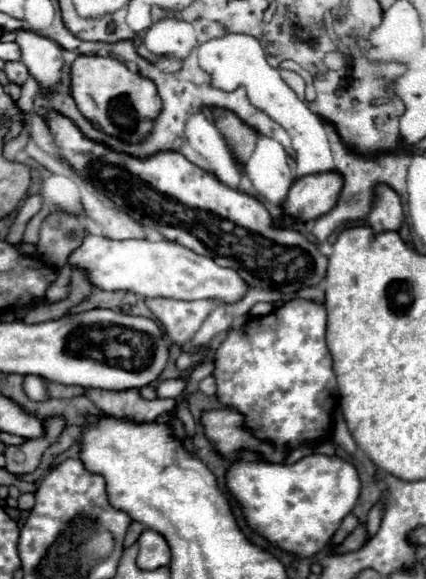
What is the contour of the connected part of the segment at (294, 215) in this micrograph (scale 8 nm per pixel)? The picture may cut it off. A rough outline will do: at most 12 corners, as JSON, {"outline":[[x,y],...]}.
{"outline":[[339,173],[297,179],[285,219],[307,223],[329,213],[343,189]]}

